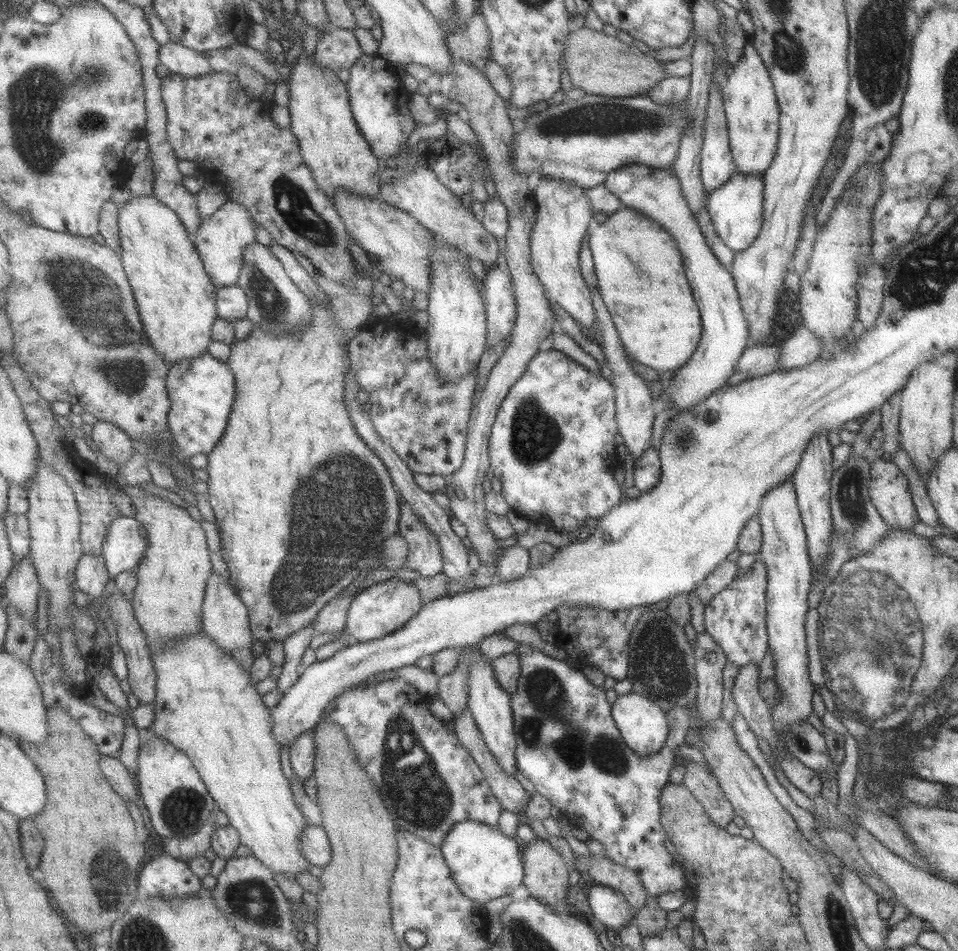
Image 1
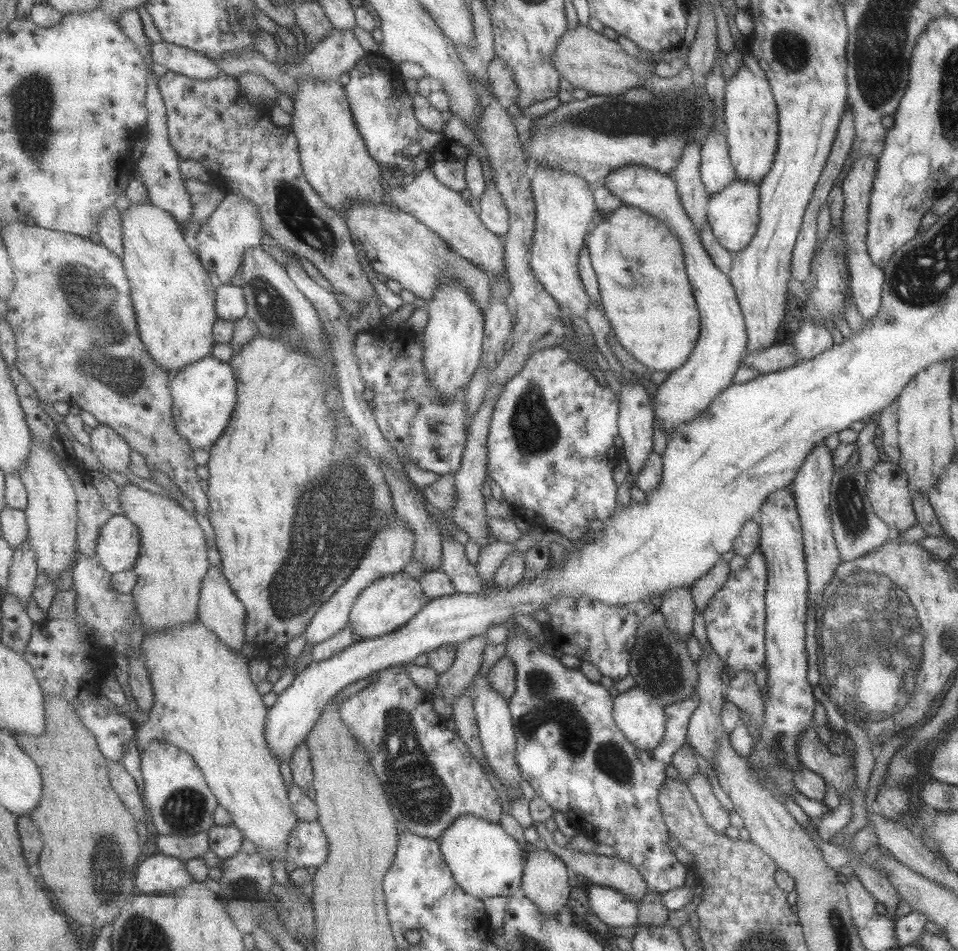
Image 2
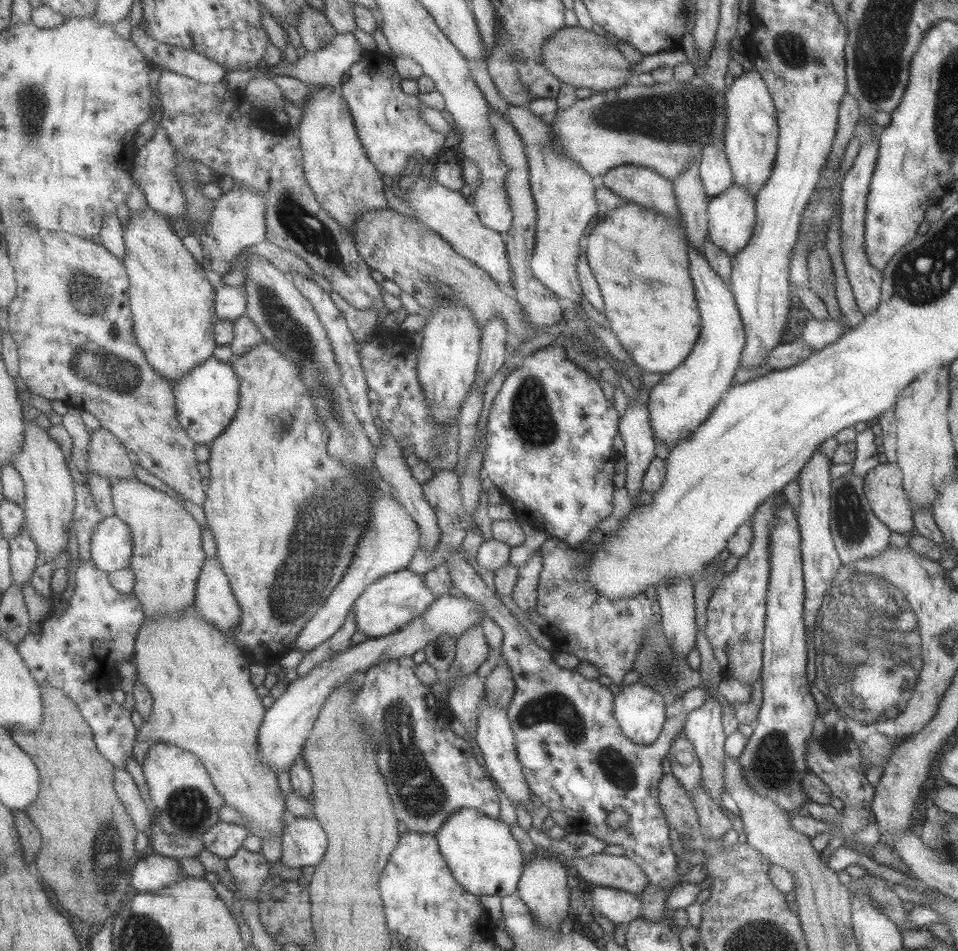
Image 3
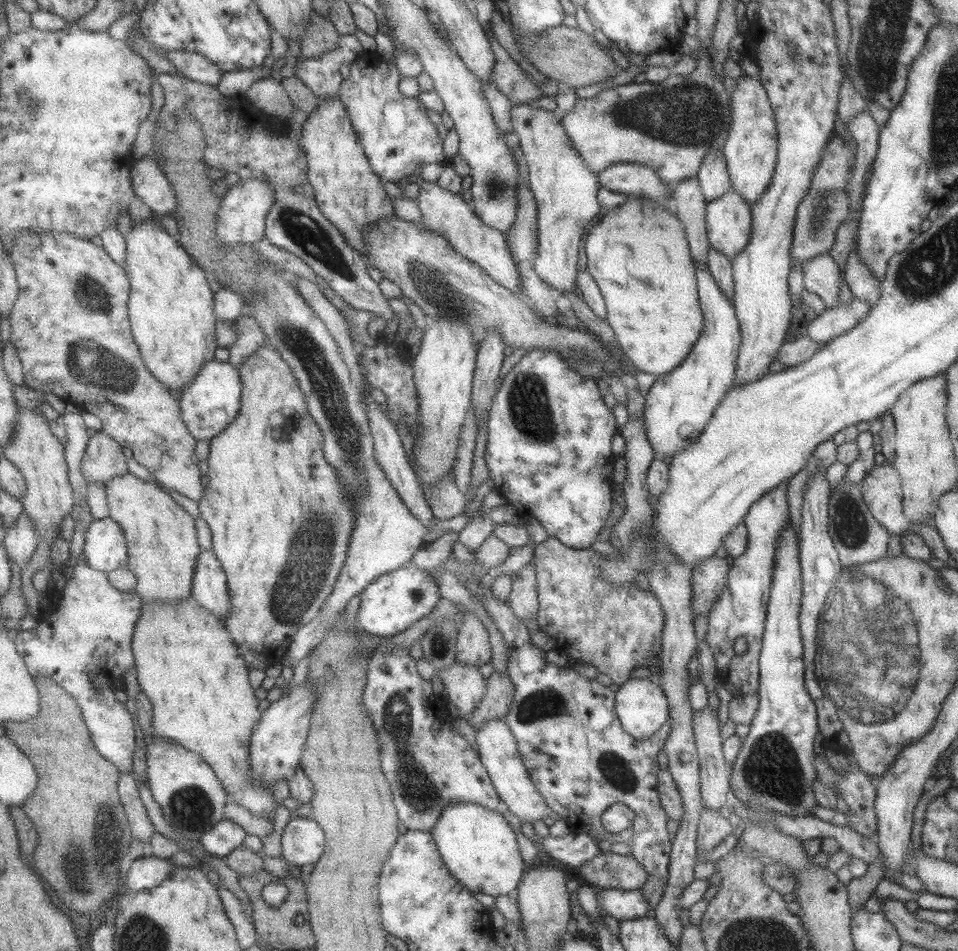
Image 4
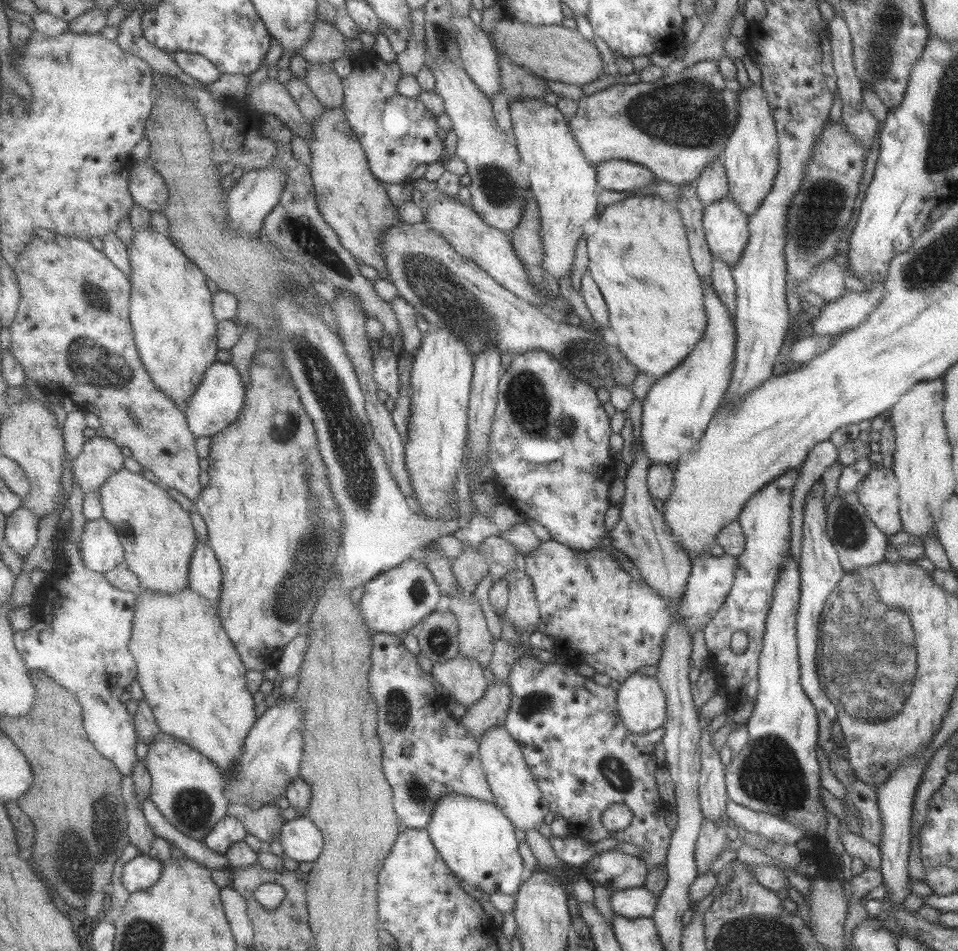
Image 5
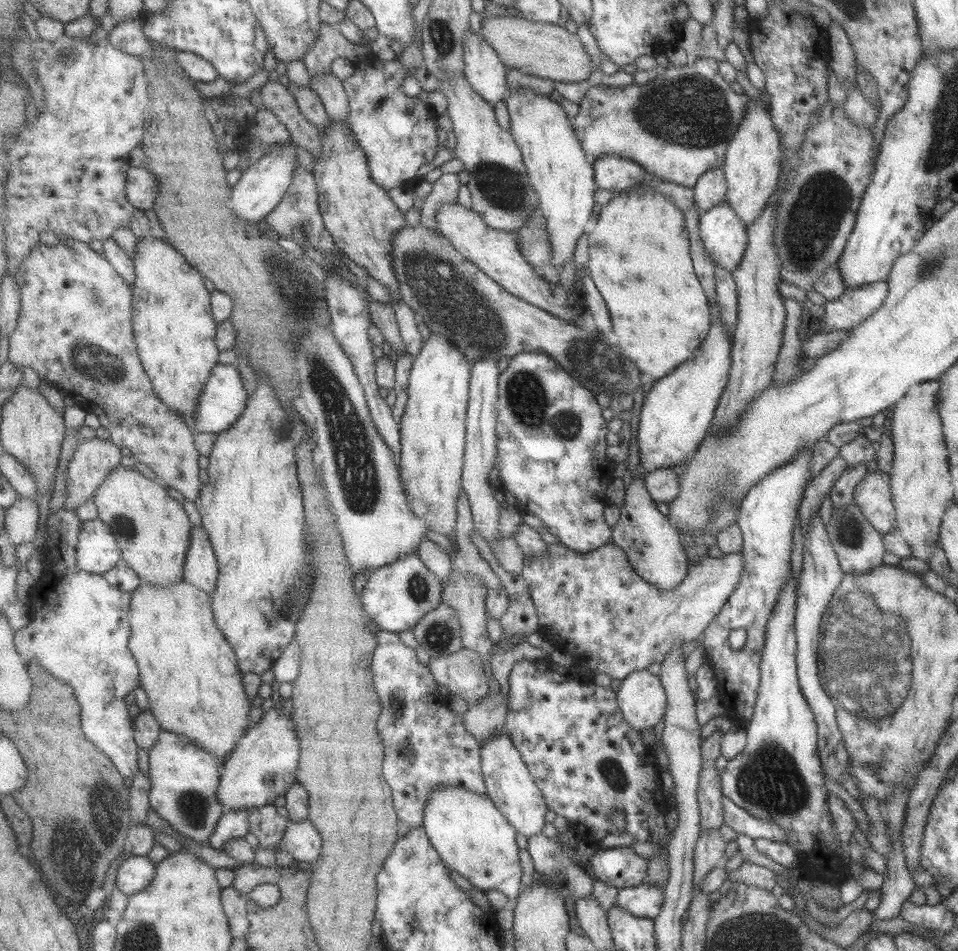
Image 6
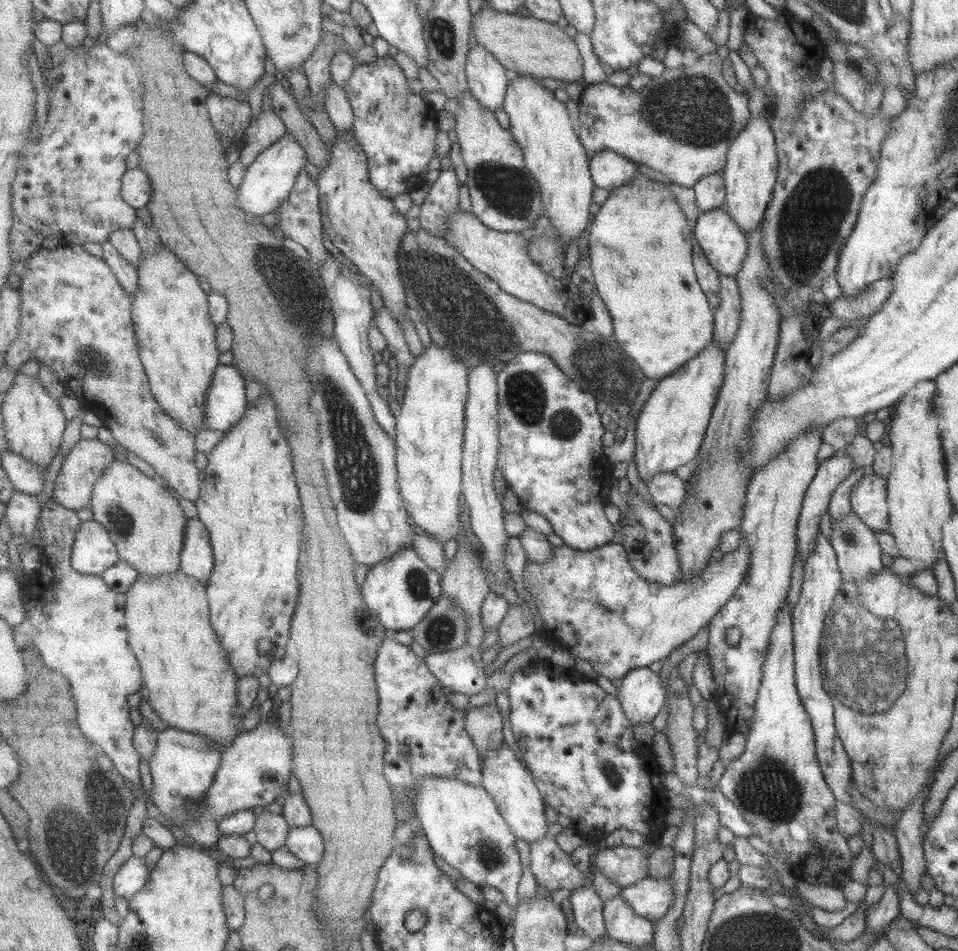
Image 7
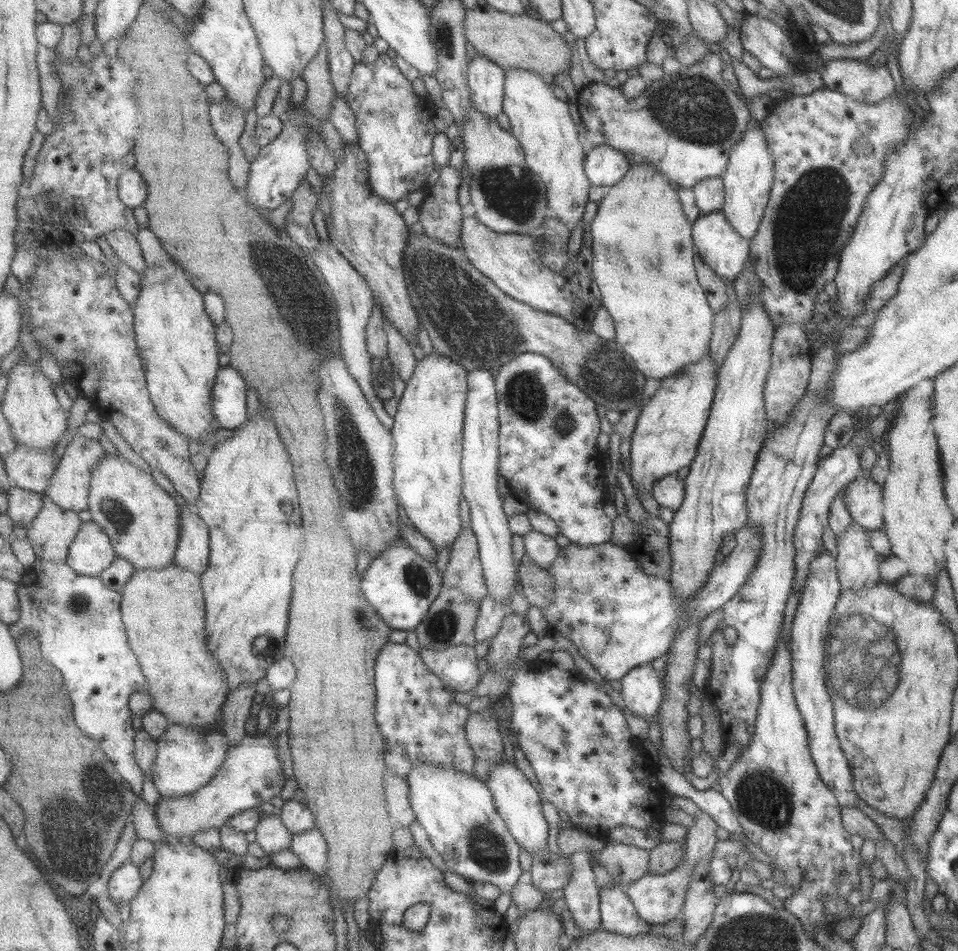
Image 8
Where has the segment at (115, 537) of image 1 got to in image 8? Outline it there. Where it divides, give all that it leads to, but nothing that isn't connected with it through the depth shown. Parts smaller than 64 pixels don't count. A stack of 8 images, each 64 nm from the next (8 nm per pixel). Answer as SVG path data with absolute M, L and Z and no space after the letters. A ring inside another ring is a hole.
M92 520L84 523L72 544L69 563L80 574L102 577L119 557L112 537Z

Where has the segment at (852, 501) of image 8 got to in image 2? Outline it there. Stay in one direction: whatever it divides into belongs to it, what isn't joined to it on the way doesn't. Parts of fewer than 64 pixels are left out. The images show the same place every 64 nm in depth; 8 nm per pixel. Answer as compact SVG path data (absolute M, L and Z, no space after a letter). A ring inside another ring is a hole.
M878 461L868 472L867 493L877 516L894 533L917 525L906 471L899 463Z

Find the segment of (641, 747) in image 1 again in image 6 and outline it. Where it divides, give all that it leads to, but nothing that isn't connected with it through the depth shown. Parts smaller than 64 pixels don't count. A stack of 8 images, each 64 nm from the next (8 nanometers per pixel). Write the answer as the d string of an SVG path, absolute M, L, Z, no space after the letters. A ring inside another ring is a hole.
M648 669L631 672L616 693L624 721L632 729L642 731L665 721L667 694L659 676Z

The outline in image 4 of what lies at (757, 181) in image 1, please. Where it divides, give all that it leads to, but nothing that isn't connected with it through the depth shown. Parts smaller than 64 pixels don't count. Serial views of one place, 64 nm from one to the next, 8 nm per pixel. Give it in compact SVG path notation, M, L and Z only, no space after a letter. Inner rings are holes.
M734 190L707 203L706 224L710 247L733 261L752 237L750 212L750 204Z

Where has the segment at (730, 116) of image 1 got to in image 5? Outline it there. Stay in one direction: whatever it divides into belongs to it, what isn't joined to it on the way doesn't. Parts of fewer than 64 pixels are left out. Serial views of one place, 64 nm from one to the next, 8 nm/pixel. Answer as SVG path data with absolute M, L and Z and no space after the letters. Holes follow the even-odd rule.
M760 85L743 87L738 96L738 121L728 137L723 152L723 163L730 186L730 196L749 217L760 207L764 197L772 191L779 169L779 140L776 121L770 113L766 93Z

